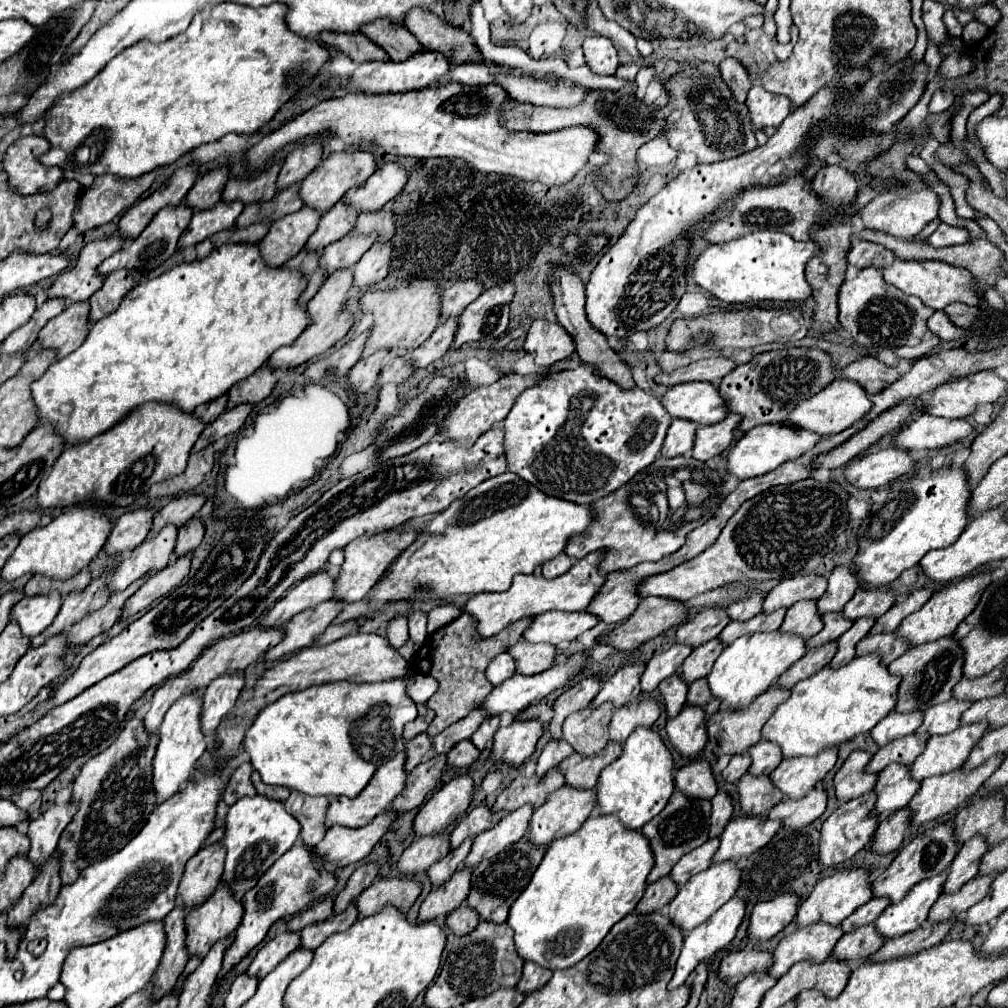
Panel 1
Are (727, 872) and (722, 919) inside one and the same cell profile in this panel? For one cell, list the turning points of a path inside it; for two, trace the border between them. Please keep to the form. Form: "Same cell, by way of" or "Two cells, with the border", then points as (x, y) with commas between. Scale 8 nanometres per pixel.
Two cells, with the border (684, 935), (692, 932), (697, 926), (704, 924), (719, 908), (724, 907), (736, 895)

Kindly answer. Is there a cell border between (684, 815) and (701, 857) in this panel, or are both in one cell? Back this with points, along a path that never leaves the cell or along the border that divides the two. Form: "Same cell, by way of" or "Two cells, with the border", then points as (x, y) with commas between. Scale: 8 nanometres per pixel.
Two cells, with the border (669, 875), (675, 864), (685, 854), (702, 846), (708, 839)

